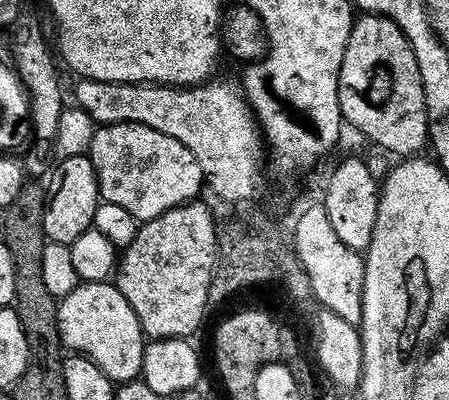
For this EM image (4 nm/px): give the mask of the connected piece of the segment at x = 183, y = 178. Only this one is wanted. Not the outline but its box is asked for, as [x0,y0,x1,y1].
[89,125,205,223]

